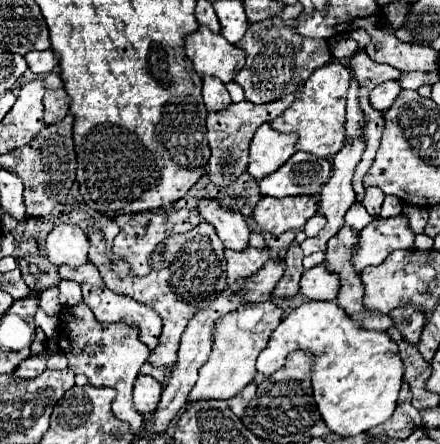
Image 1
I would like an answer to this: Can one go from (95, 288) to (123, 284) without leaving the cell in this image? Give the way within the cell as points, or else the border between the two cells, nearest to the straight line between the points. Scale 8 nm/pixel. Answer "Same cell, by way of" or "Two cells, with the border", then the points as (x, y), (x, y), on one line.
Two cells, with the border (90, 262), (96, 265), (104, 284), (112, 292), (130, 296), (130, 298), (134, 298), (134, 300), (154, 308), (154, 310)

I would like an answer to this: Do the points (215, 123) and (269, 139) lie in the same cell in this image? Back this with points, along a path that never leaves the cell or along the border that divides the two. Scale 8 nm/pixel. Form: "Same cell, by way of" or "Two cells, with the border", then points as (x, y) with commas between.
Two cells, with the border (246, 171), (249, 162), (250, 142), (252, 141), (252, 138), (254, 137), (256, 130), (262, 124), (270, 123)

